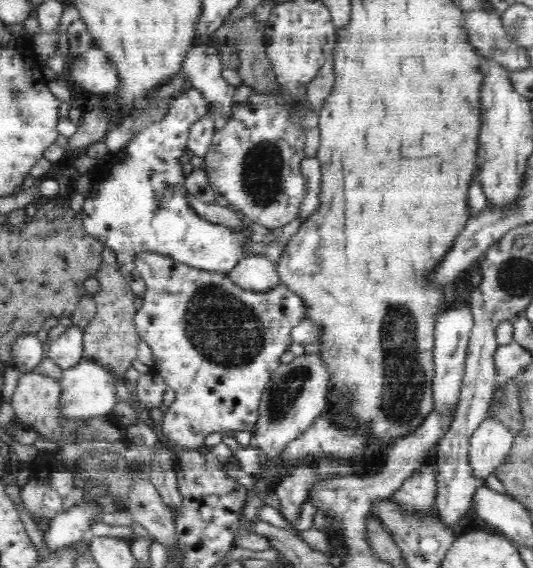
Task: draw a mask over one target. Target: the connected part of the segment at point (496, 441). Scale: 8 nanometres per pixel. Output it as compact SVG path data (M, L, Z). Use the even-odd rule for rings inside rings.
M495 417L484 419L471 434L468 463L476 479L486 479L503 465L515 434Z

